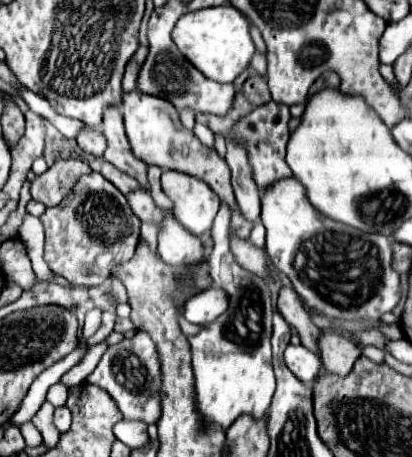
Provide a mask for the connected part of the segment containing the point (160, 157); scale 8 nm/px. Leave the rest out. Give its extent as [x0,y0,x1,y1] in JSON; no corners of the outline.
[122,90,236,210]

